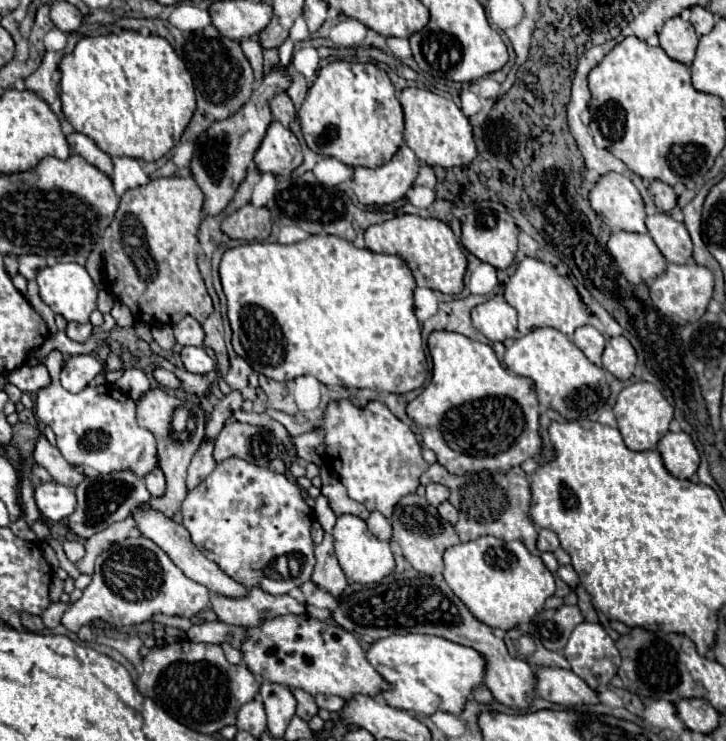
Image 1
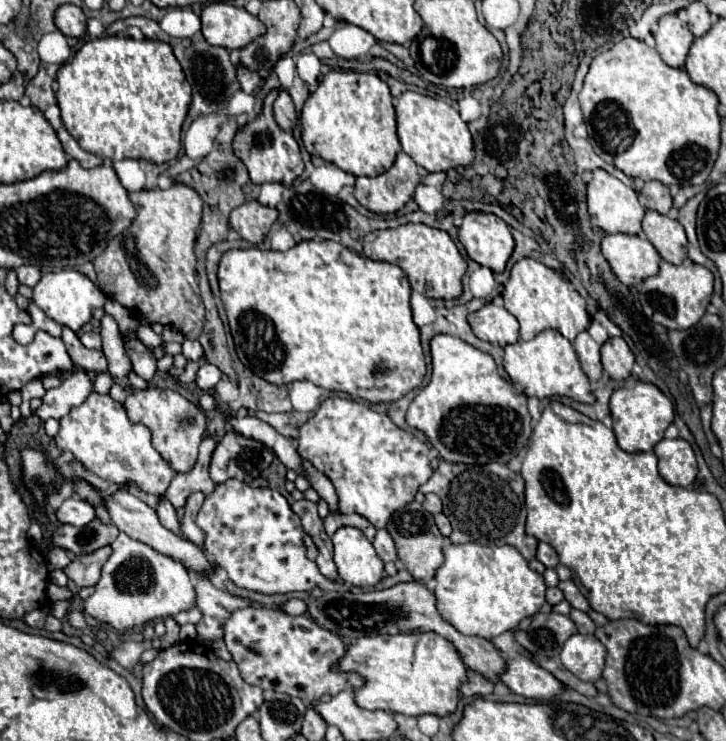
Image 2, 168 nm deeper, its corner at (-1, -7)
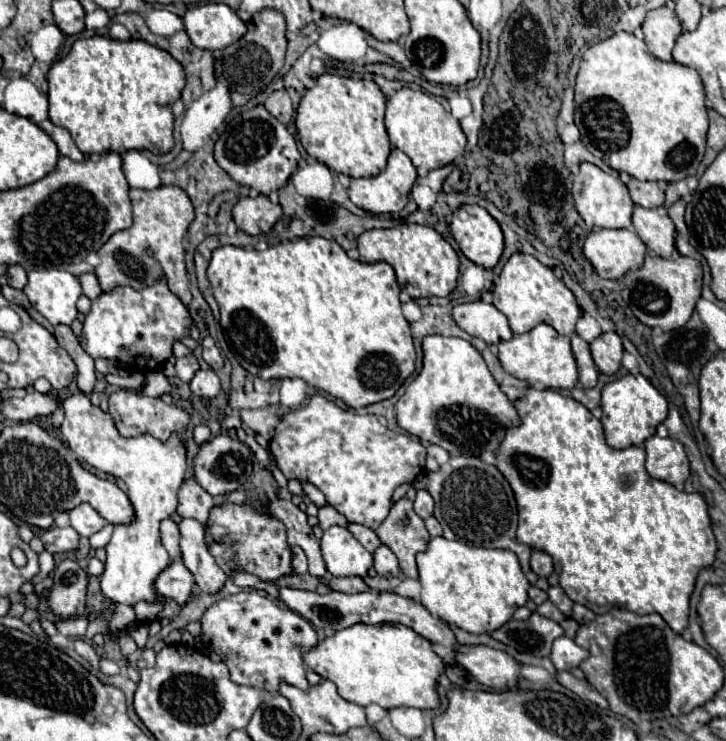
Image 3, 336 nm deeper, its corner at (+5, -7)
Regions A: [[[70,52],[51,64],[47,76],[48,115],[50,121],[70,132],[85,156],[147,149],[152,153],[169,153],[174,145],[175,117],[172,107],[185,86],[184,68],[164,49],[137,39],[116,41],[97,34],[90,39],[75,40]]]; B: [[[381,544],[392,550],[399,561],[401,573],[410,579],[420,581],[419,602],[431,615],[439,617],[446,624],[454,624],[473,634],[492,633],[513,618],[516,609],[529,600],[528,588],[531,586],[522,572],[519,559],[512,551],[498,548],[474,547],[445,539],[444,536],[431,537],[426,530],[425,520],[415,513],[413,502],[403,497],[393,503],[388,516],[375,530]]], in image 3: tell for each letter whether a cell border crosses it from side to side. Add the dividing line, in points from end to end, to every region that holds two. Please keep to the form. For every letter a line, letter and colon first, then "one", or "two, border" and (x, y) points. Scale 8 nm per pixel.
A: one
B: two, border (431, 537), (427, 541), (425, 548), (415, 556), (418, 579)

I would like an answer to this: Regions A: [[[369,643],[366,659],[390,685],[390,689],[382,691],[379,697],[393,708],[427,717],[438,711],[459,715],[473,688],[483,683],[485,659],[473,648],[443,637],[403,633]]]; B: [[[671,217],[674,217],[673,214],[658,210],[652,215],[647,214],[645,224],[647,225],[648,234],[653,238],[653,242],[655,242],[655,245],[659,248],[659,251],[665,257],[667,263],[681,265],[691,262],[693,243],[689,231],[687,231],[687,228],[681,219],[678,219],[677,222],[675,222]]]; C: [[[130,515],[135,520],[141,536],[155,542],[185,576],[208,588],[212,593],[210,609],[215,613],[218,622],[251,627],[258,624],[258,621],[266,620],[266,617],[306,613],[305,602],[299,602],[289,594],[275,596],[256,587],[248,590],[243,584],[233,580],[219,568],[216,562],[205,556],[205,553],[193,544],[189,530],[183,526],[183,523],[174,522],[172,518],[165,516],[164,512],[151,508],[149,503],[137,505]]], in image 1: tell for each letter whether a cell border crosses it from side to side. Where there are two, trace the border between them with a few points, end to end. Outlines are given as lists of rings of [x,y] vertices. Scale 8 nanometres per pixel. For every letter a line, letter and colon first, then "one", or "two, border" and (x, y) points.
A: one
B: one
C: two, border (248, 590), (241, 596), (228, 596), (221, 593), (212, 594)

